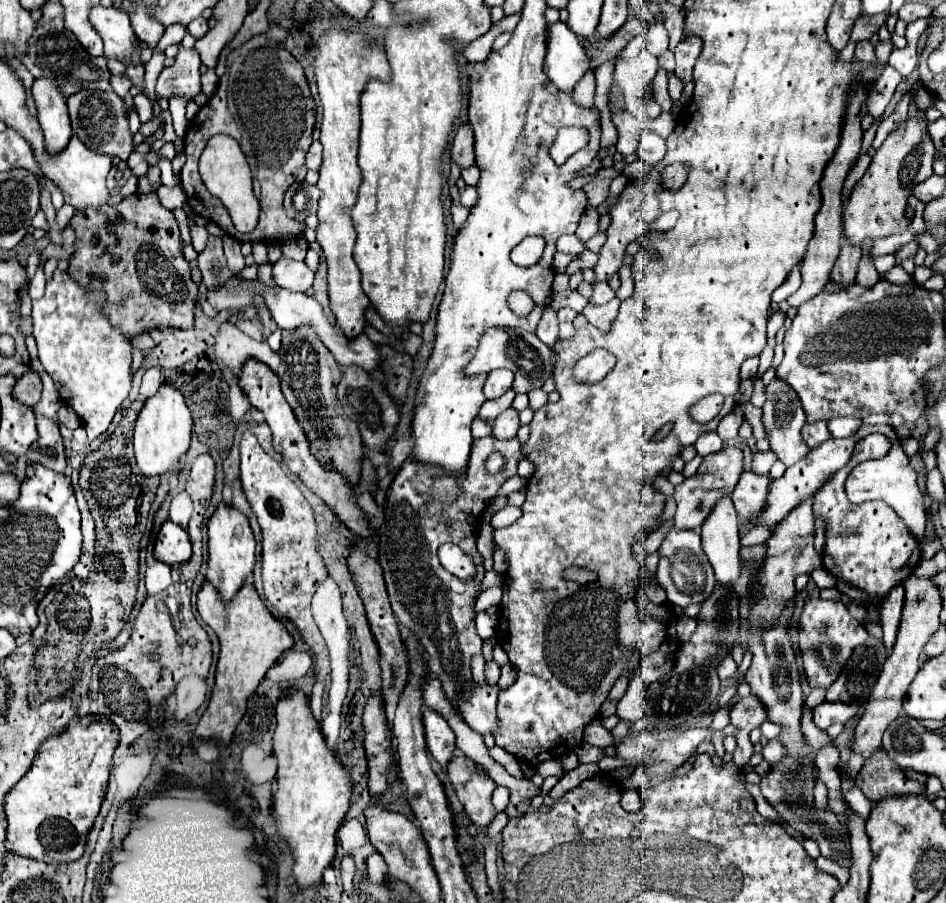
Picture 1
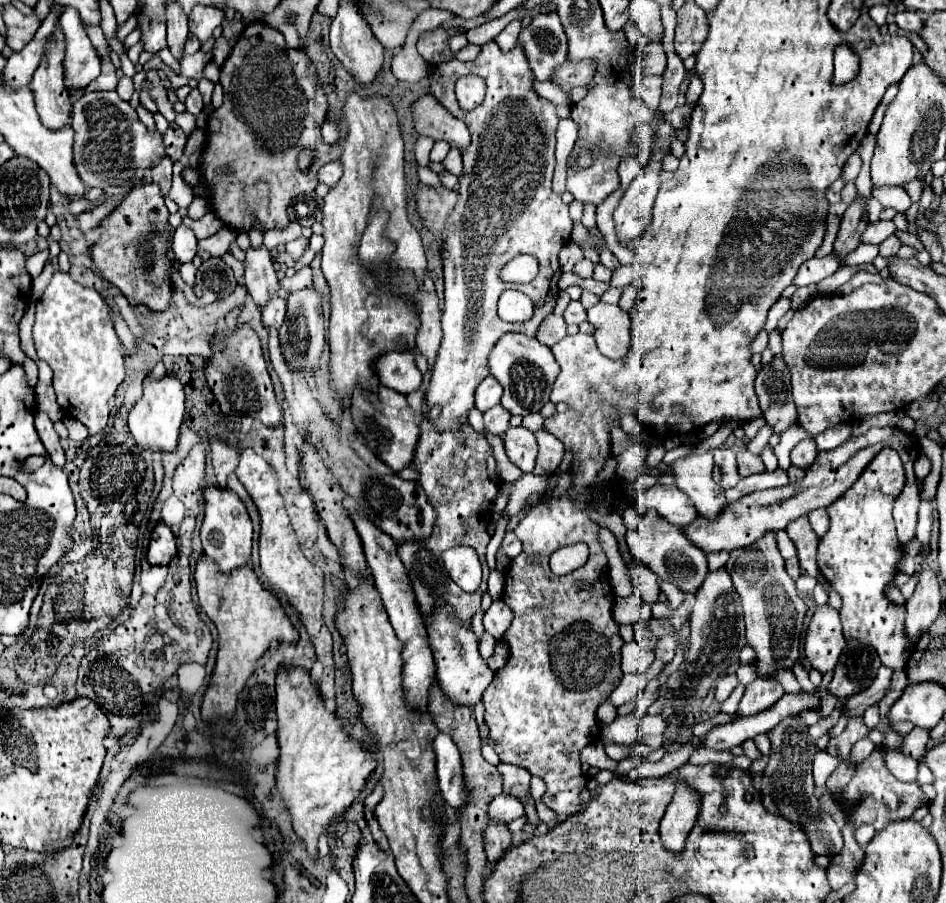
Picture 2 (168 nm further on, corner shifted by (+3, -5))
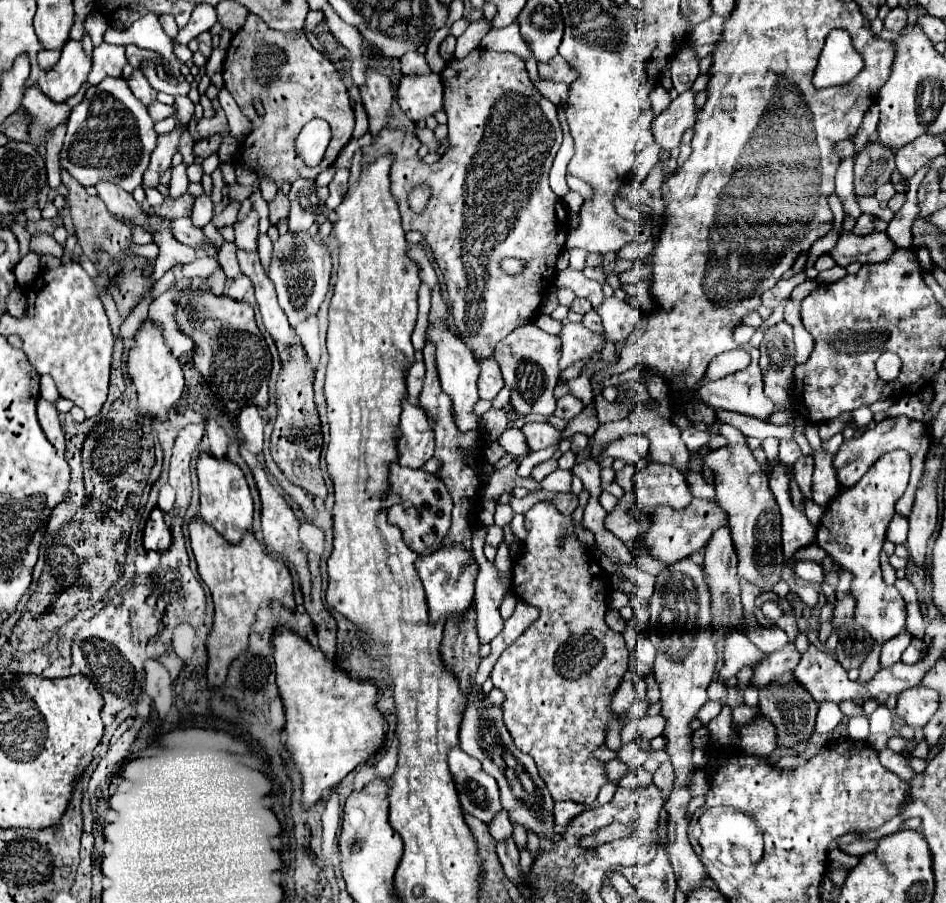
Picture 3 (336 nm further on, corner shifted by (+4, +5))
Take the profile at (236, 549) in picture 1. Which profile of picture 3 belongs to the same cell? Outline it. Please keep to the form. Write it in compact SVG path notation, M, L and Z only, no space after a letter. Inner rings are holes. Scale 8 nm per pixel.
M201 453L197 459L197 477L199 477L199 491L201 491L199 515L227 543L233 543L233 545L239 543L241 537L251 529L251 521L253 521L253 499L251 499L249 485L245 481L243 471L227 459L219 461L213 455Z

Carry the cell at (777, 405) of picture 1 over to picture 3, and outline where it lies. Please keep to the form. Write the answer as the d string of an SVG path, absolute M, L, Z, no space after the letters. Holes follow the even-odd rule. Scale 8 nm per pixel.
M777 323L765 331L761 351L761 373L765 395L779 407L787 409L793 399L793 369L795 369L795 343L793 327Z

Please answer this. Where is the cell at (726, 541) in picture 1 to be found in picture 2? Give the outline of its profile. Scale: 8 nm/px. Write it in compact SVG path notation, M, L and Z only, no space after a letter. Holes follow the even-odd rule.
M712 451L676 459L670 467L674 485L684 491L694 501L698 513L706 517L714 517L728 503L724 491L712 477L712 469Z

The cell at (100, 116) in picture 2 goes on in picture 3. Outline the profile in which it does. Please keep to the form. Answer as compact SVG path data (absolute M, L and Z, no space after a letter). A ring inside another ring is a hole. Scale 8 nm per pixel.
M103 79L99 85L93 85L85 91L85 97L79 105L73 107L69 117L69 127L61 151L61 165L81 183L81 185L97 185L99 181L109 181L125 191L133 191L141 185L141 177L149 165L149 157L157 145L155 121L149 115L147 107L135 99L125 79Z

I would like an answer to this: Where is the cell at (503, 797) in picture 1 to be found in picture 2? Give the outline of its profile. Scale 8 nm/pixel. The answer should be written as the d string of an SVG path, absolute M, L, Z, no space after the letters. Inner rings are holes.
M498 795L490 807L488 807L488 821L490 823L504 823L508 825L510 821L518 819L524 815L524 807L518 799L510 795Z

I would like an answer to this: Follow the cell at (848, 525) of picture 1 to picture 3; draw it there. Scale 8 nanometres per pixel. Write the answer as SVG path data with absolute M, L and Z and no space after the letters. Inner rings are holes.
M895 449L879 457L873 467L853 487L843 489L821 517L817 545L837 563L839 569L853 575L851 595L855 599L853 621L869 631L877 645L895 639L905 631L905 601L895 587L887 587L881 579L879 553L883 549L887 525L895 515L895 503L905 493L909 481L909 453Z

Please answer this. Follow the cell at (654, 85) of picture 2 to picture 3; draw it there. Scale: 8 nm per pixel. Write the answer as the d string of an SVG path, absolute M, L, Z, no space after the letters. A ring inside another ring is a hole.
M657 85L655 89L653 89L655 93L651 95L651 103L653 103L653 111L655 113L659 113L659 111L663 111L663 109L667 109L667 105L671 103L671 99L669 99L669 95L667 95L667 91L661 87L661 85Z

